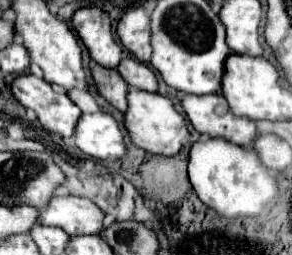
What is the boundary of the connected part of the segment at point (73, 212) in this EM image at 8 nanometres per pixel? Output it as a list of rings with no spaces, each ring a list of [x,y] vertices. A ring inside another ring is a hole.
[[[53,196],[53,200],[39,210],[39,224],[59,226],[69,236],[99,234],[103,228],[103,212],[87,198]]]

